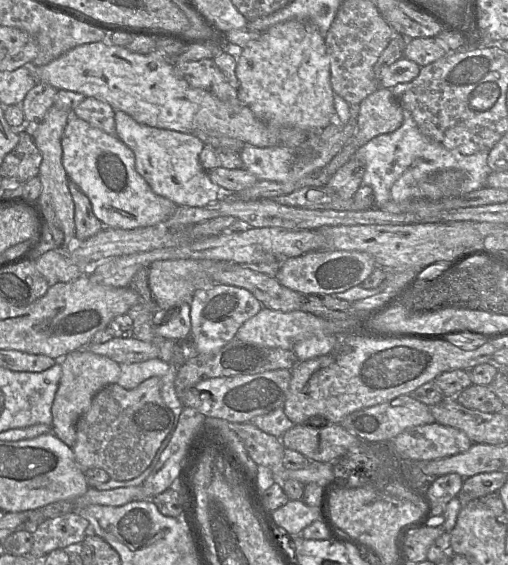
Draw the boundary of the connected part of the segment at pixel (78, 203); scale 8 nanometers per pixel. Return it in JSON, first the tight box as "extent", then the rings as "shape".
{"extent":[68,179,104,243],"shape":[[[69,179],[68,188],[74,202],[75,237],[77,243],[98,233],[104,225],[95,216],[88,197]]]}

